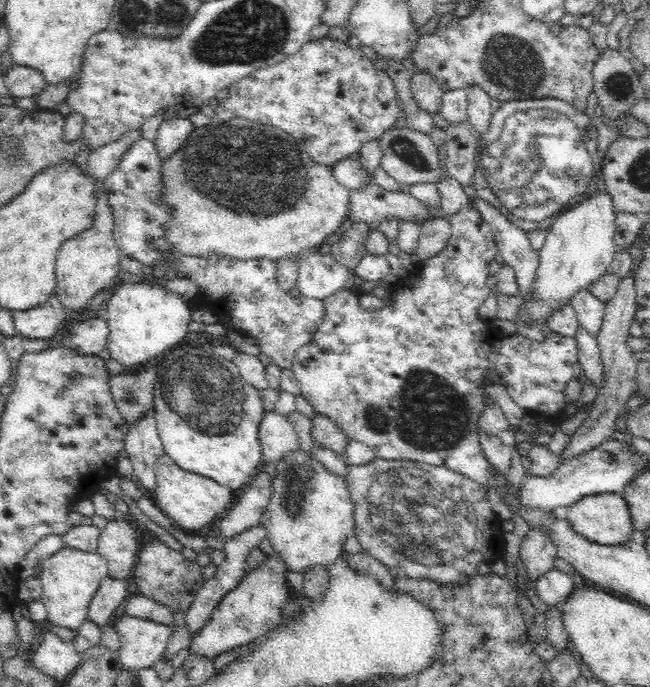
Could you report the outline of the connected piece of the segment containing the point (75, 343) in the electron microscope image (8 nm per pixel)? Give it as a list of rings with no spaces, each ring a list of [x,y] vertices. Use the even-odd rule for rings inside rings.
[[[99,317],[75,325],[66,345],[78,350],[81,354],[99,355],[107,348],[108,338],[107,320]]]

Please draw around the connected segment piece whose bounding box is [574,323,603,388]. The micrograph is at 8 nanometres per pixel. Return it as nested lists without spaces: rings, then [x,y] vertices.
[[[578,323],[576,334],[574,334],[574,343],[579,352],[579,363],[583,372],[587,374],[588,380],[591,379],[596,383],[598,388],[603,379],[603,363],[600,362],[600,351],[598,351],[596,338],[588,334]]]

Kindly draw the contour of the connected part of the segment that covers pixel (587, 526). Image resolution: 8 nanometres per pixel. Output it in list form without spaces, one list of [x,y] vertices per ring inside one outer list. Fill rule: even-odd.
[[[594,494],[580,498],[567,509],[567,521],[576,534],[582,535],[592,542],[606,546],[617,545],[630,540],[632,518],[627,501],[622,494]]]

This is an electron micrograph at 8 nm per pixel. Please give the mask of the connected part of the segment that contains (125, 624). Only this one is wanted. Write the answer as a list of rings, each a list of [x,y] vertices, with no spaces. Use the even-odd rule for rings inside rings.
[[[122,615],[115,622],[119,659],[126,670],[150,668],[164,658],[172,628],[148,619]]]

